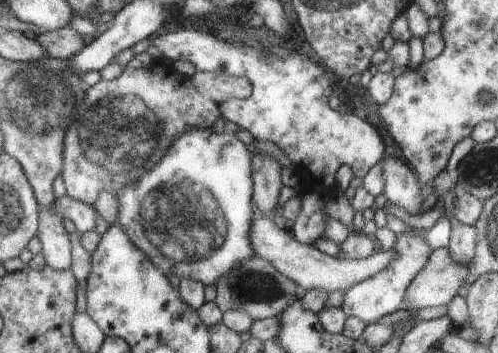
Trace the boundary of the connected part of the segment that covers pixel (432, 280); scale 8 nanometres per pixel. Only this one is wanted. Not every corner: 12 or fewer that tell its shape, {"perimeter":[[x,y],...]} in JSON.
{"perimeter":[[433,249],[405,289],[402,309],[445,306],[468,263]]}

